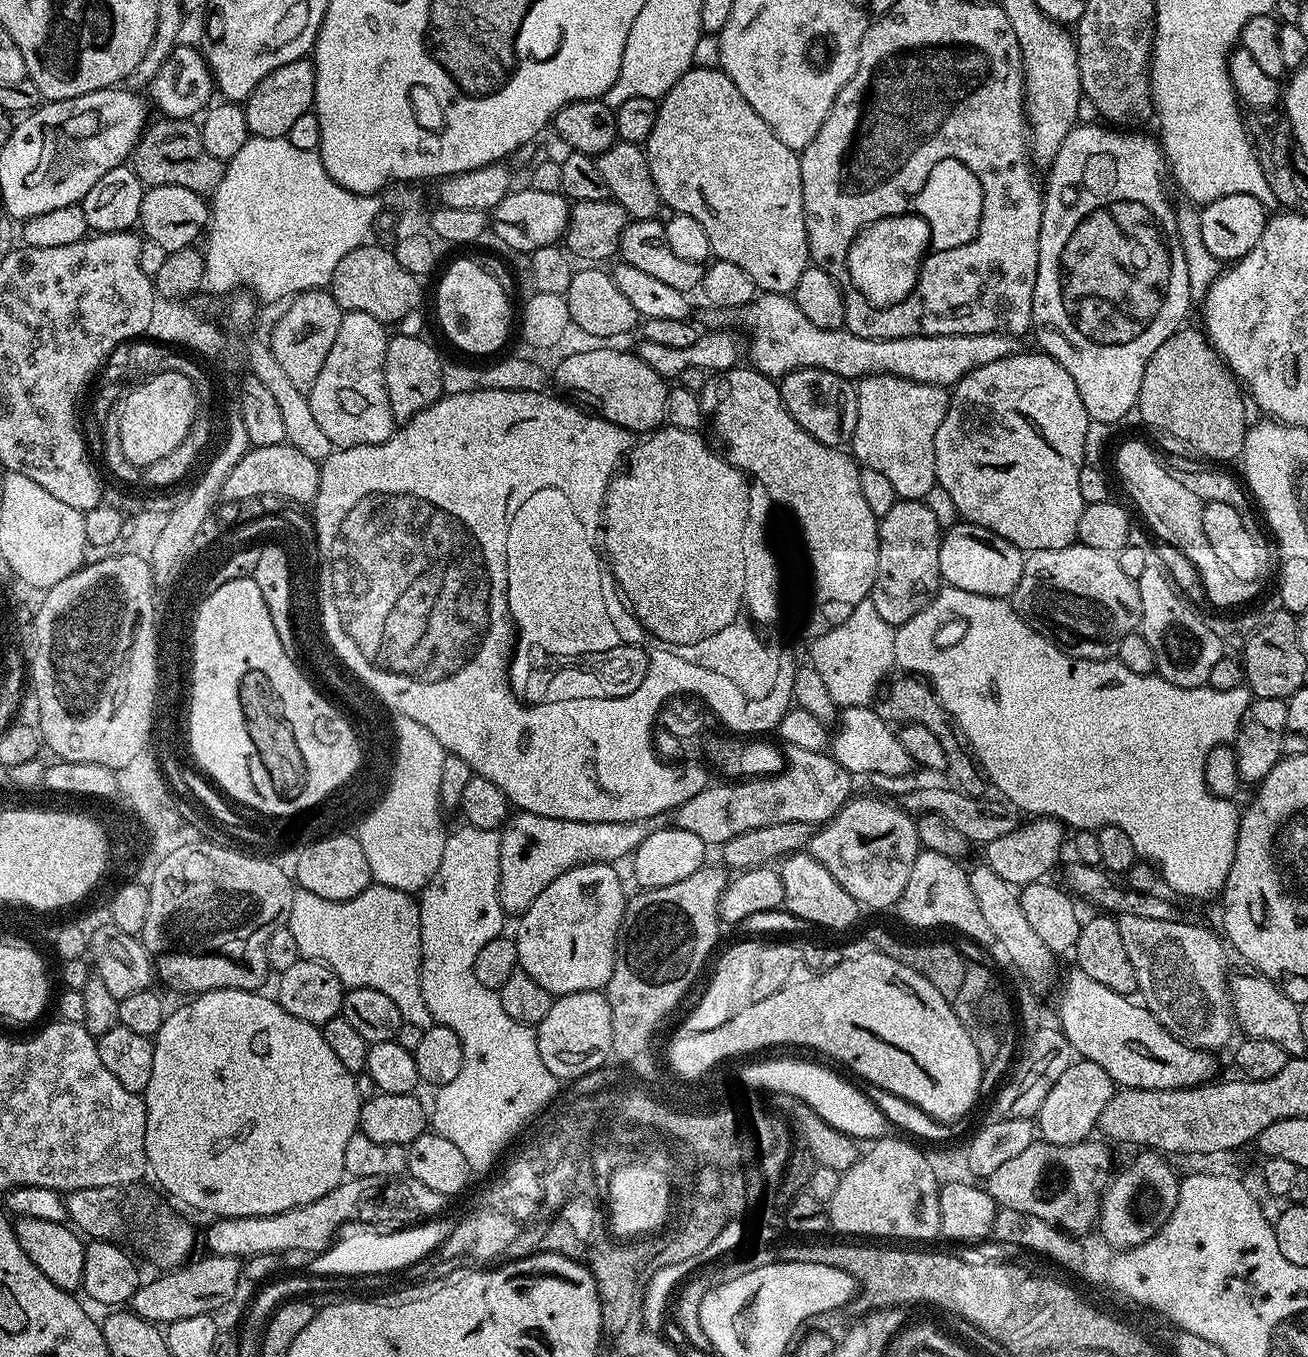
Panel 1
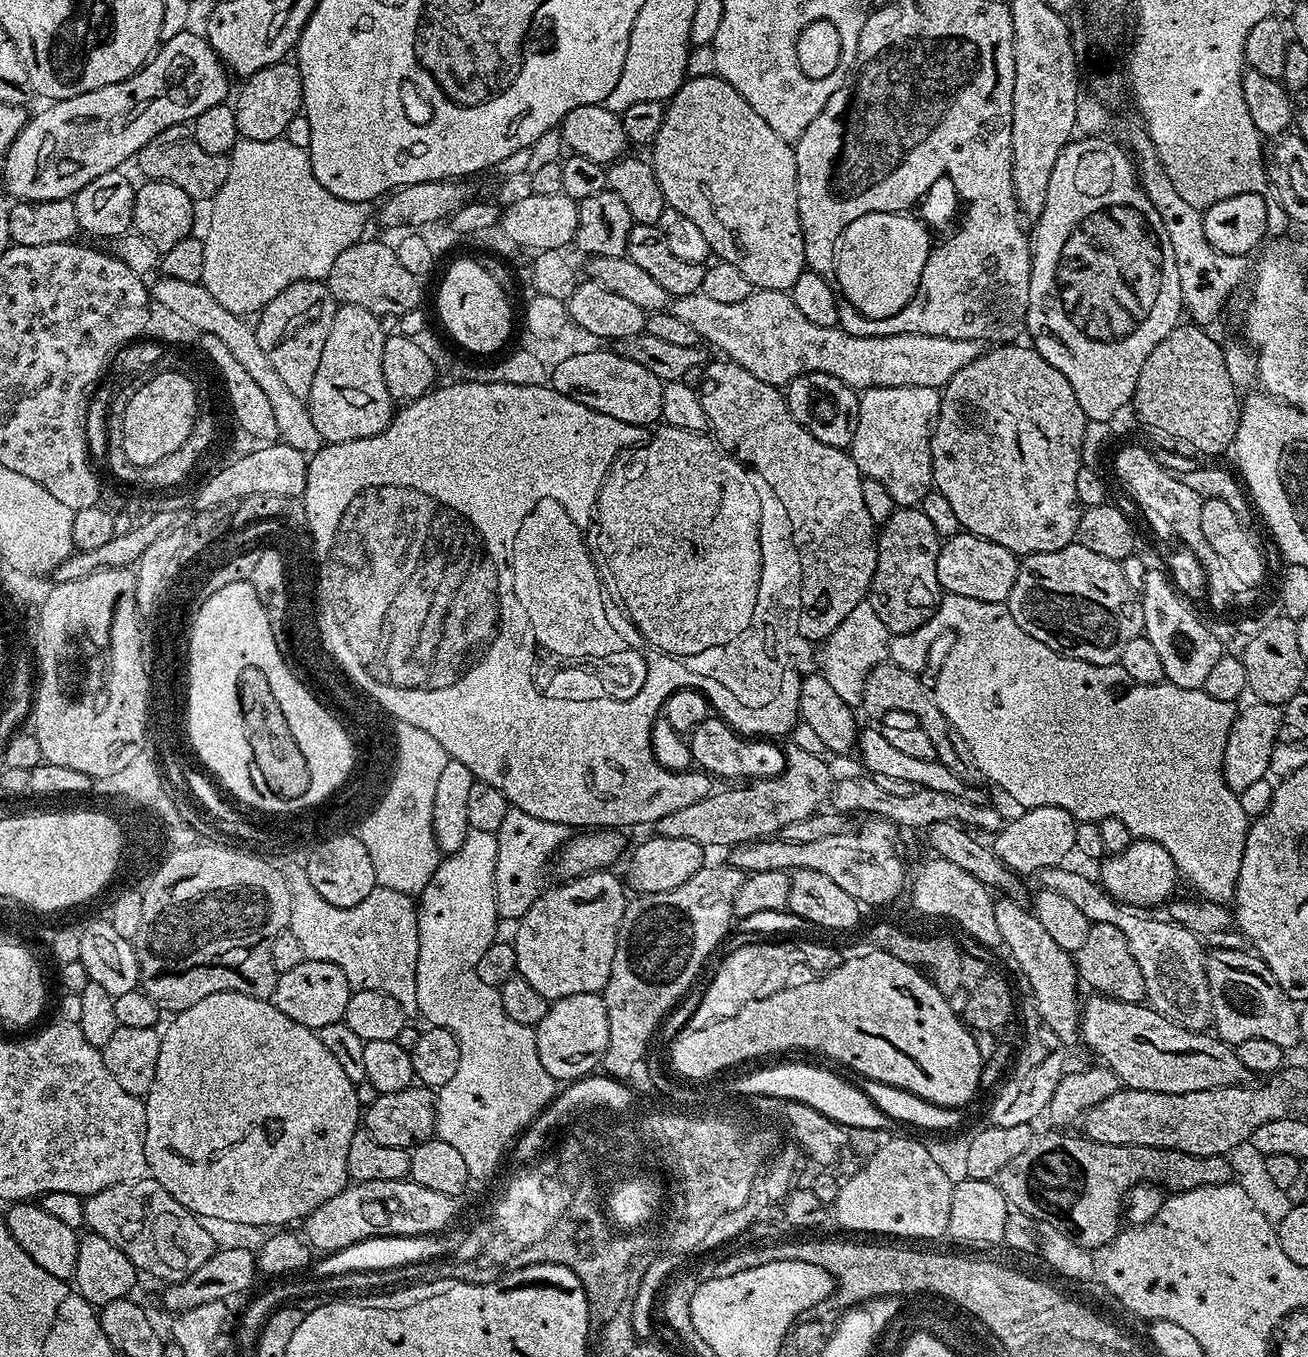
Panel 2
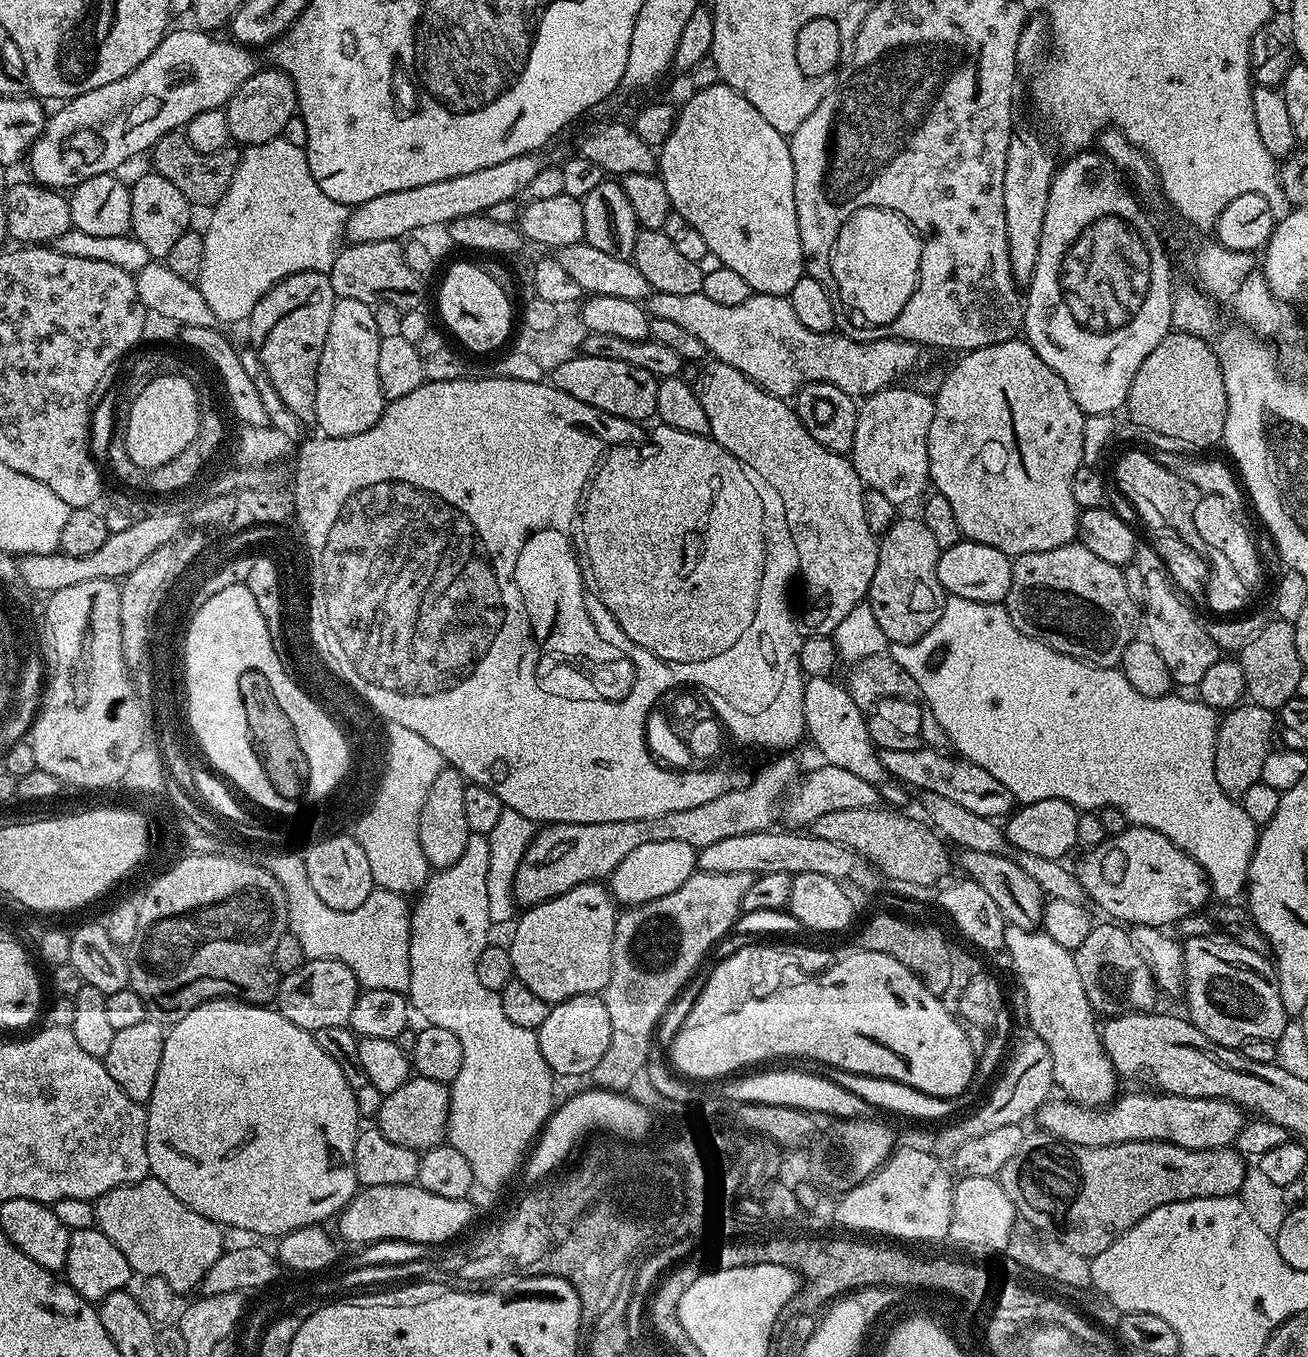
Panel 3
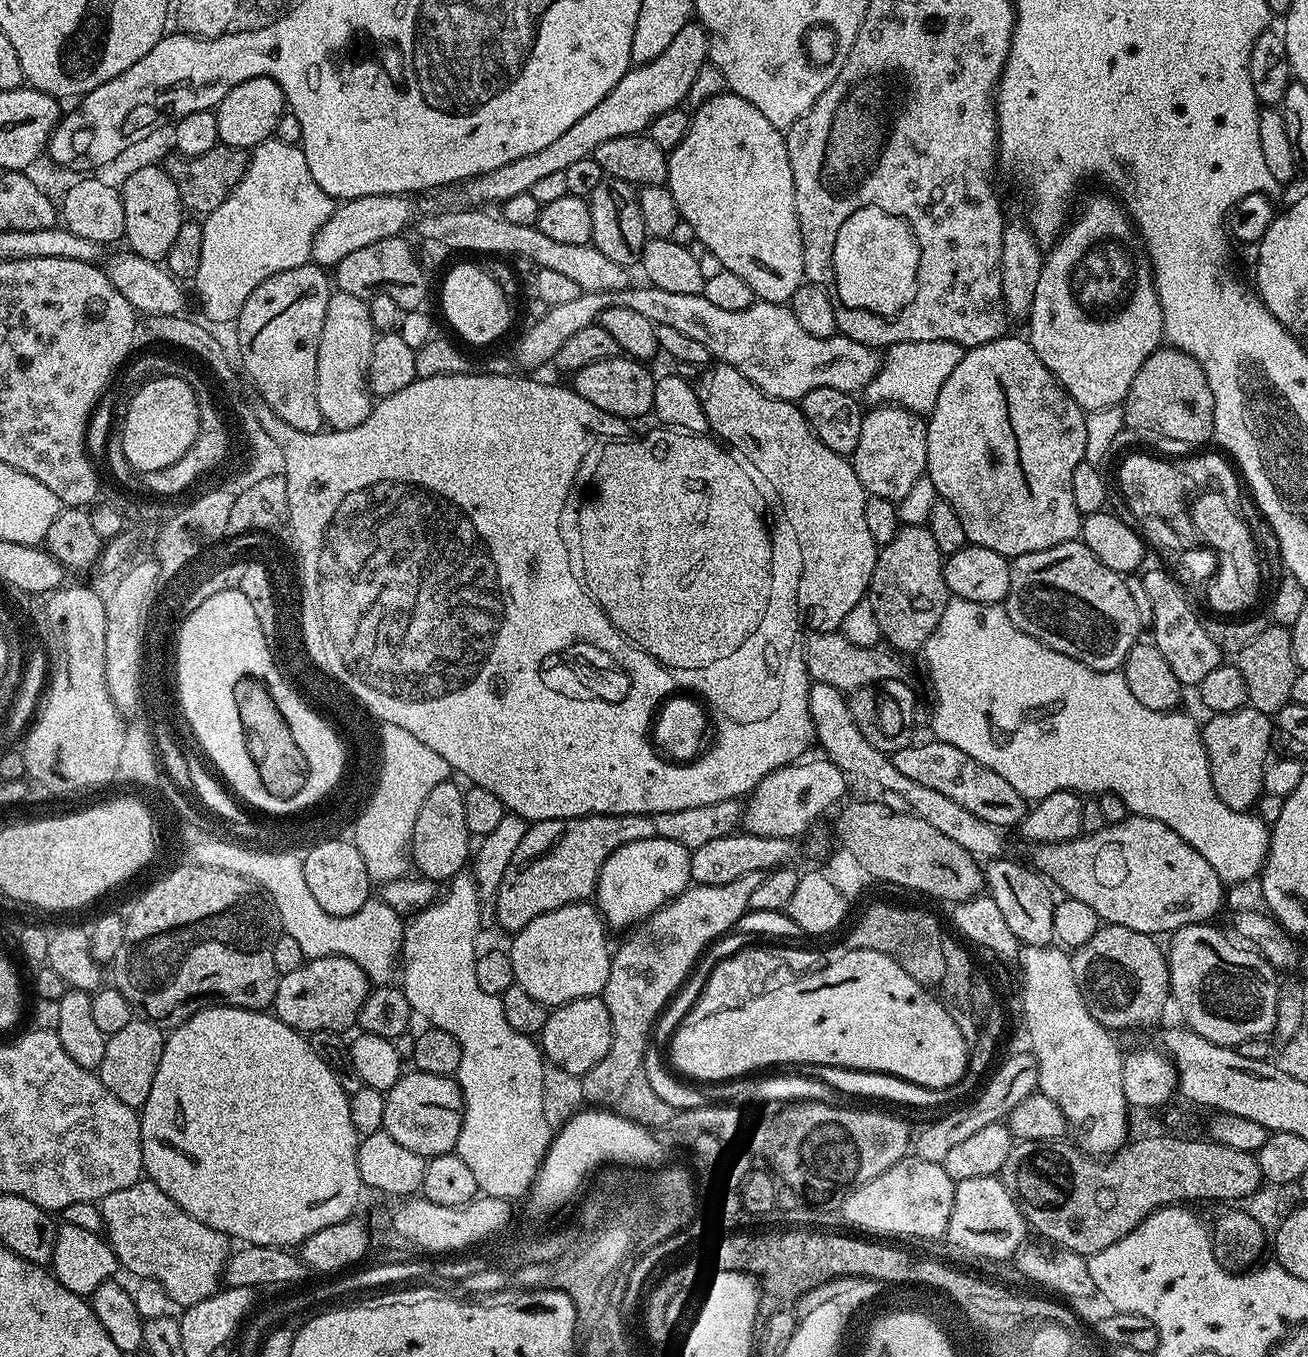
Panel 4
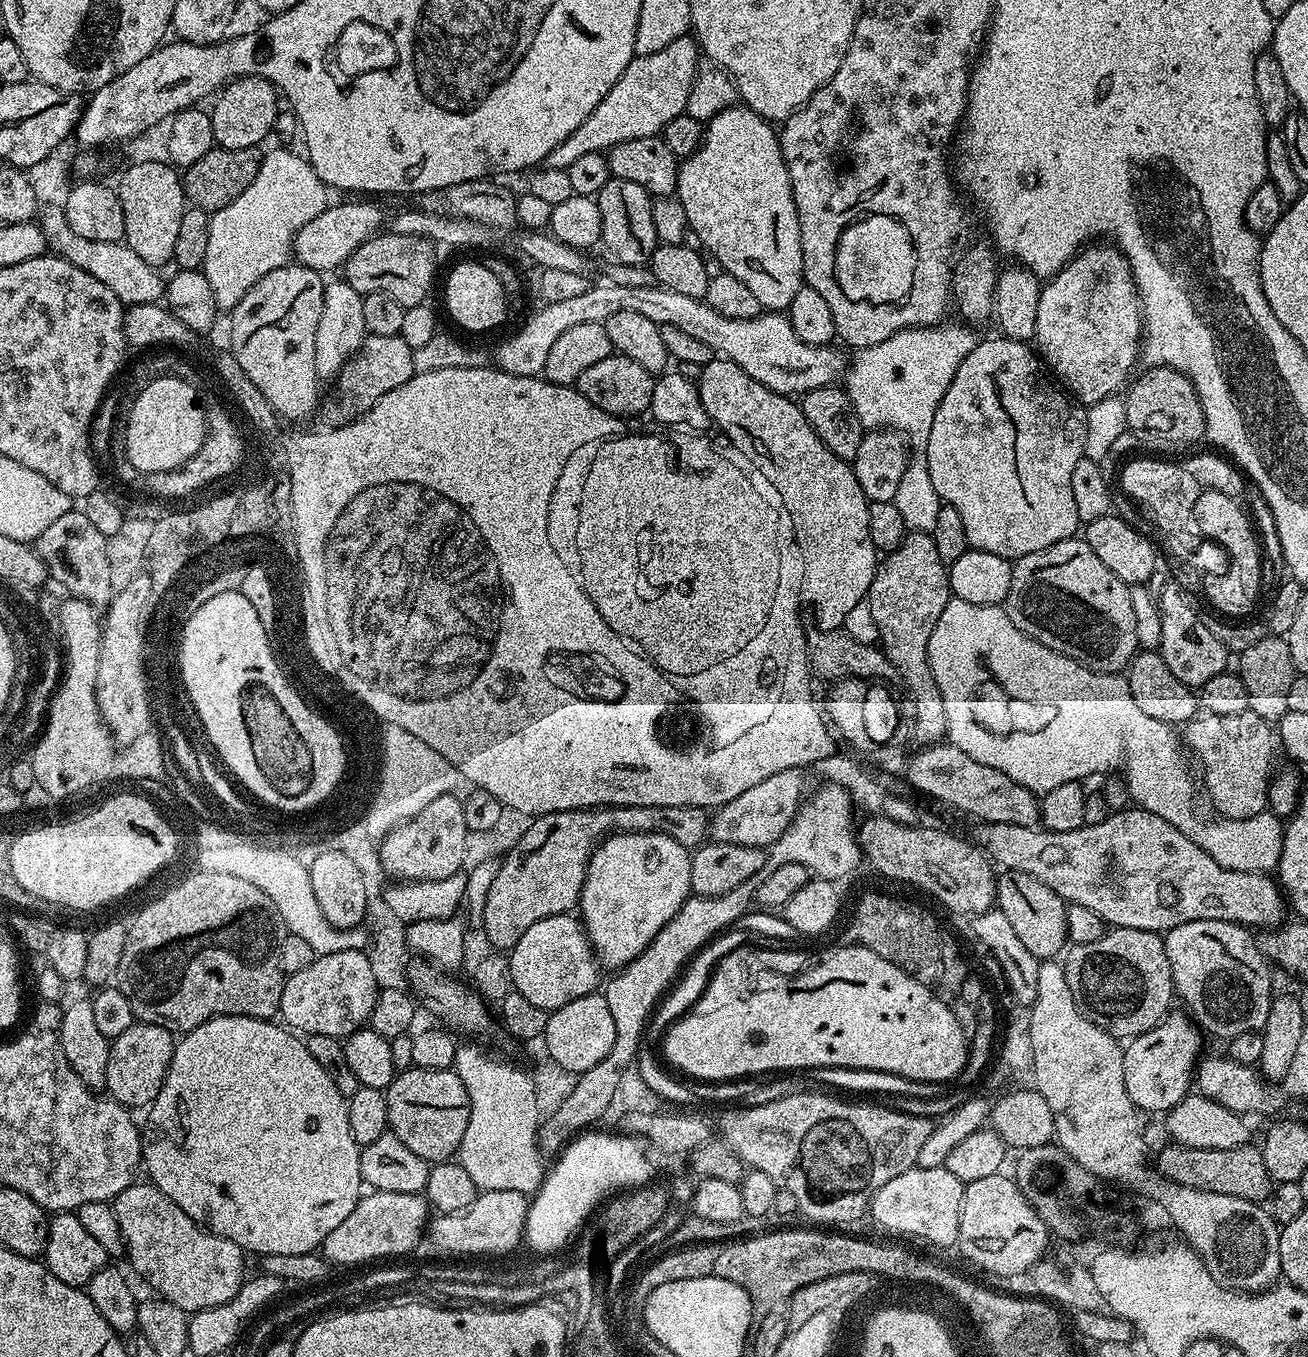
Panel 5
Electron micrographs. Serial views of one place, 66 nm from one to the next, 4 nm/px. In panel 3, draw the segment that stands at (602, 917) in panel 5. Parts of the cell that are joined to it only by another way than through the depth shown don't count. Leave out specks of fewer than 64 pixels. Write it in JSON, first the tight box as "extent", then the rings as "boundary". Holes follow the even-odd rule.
{"extent":[610,842,697,905],"boundary":[[[646,842],[646,846],[630,850],[610,877],[610,891],[617,905],[648,903],[678,890],[697,871],[696,854],[697,849],[686,846],[686,842]]]}

